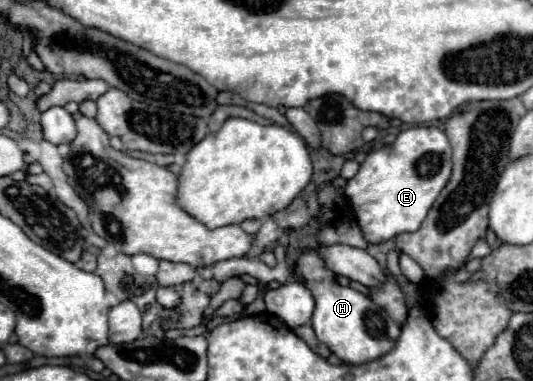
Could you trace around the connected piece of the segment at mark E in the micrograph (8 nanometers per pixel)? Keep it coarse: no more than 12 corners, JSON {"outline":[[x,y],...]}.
{"outline":[[434,126],[368,152],[344,196],[368,244],[420,228],[452,172]]}

